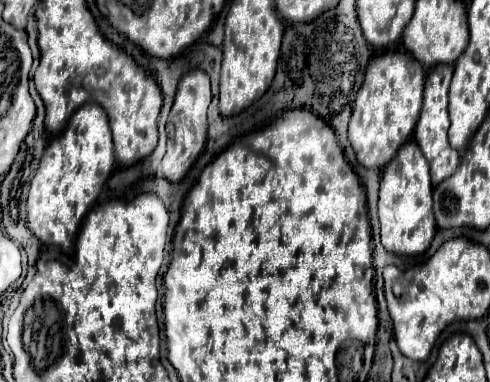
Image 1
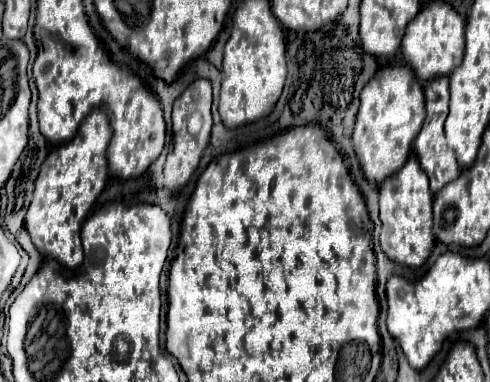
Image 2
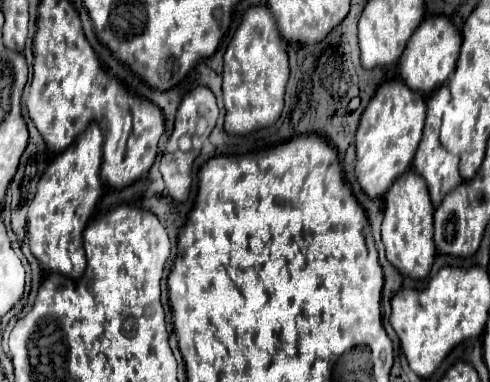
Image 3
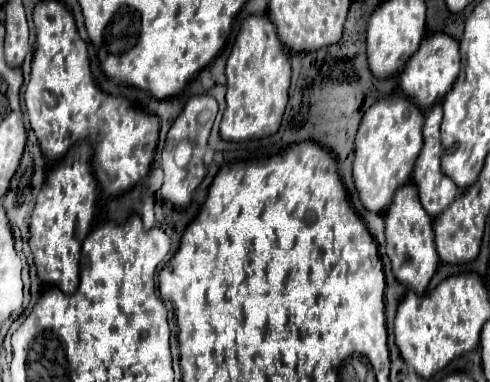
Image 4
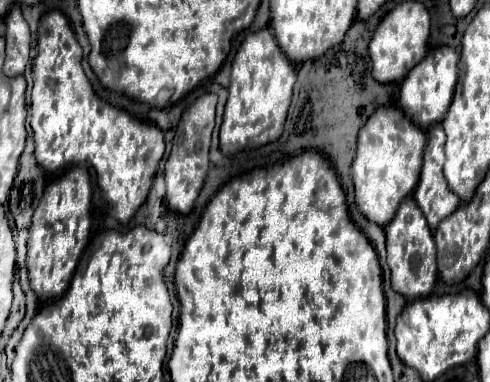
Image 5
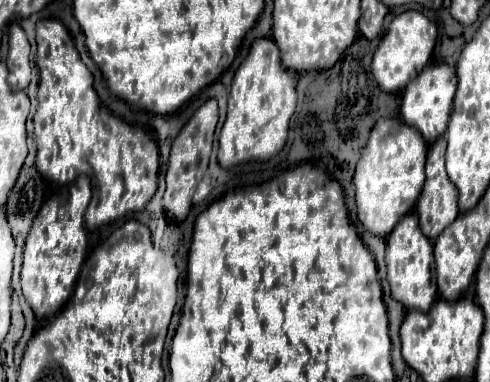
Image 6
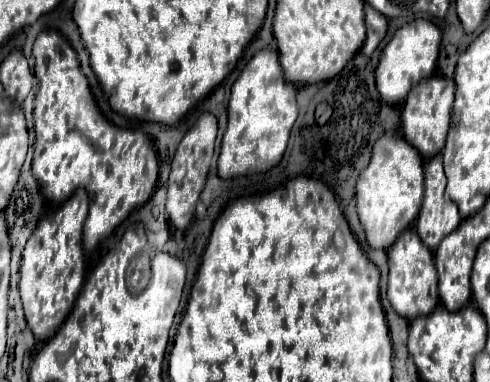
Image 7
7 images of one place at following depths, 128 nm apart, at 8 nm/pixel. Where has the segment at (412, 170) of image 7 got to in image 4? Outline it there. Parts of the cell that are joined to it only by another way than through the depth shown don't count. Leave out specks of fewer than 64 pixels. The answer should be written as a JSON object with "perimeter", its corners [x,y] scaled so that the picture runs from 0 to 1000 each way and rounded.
{"perimeter":[[[792,251],[771,262],[735,319],[727,351],[727,393],[722,393],[722,487],[735,508],[735,529],[751,555],[780,560],[800,534],[804,503],[833,482],[841,466],[845,424],[861,393],[861,325],[865,304],[837,262],[824,251]]]}

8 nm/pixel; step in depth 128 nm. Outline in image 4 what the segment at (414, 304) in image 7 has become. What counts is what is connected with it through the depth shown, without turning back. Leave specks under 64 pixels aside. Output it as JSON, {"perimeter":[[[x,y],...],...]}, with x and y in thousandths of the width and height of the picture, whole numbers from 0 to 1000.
{"perimeter":[[[829,482],[812,492],[800,534],[784,555],[788,581],[788,665],[800,686],[800,712],[816,743],[845,759],[849,770],[865,770],[894,702],[894,660],[886,644],[882,571],[857,545],[857,524],[849,513],[849,487]]]}

